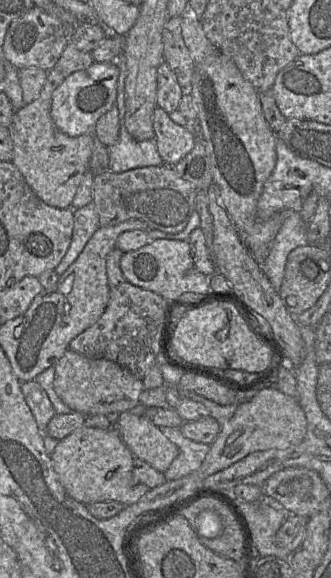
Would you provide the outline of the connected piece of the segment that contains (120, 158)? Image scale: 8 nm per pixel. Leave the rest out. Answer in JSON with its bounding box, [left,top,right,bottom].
[107,60,164,173]

